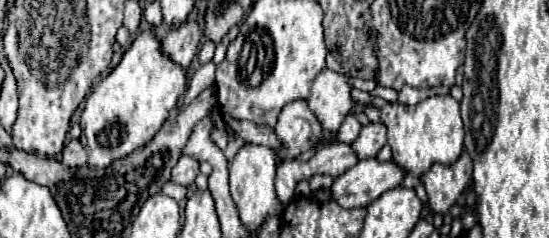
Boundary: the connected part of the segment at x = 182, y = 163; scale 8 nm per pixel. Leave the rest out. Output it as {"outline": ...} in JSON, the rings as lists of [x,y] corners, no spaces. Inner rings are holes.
{"outline":[[[182,156],[172,170],[172,182],[178,186],[194,184],[196,176],[198,176],[198,162],[194,162],[190,156]]]}

